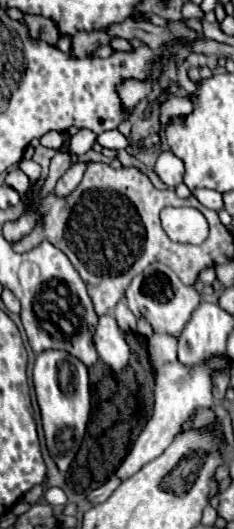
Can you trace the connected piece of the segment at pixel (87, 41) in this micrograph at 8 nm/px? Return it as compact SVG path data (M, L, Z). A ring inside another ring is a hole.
M78 32L76 36L72 36L70 56L72 58L92 56L98 50L98 46L104 46L110 40L112 40L112 36L106 32Z

